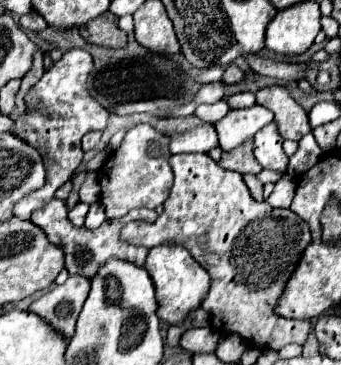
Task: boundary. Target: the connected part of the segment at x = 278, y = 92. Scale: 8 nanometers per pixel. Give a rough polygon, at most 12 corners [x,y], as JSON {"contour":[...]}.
{"contour":[[285,86],[257,90],[257,104],[275,114],[287,140],[313,128]]}

